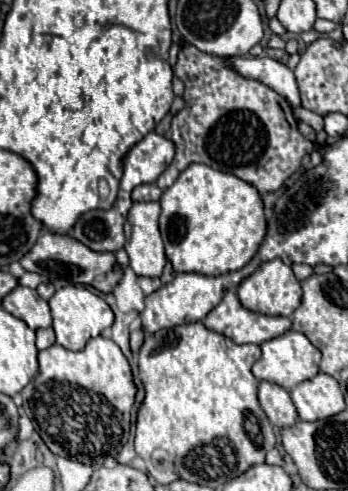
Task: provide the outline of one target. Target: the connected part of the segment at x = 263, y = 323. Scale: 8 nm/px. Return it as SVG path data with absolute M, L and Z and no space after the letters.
M226 290L220 304L212 308L204 320L212 332L224 334L236 344L262 344L290 330L292 322L284 316L264 316L246 310L234 290Z

